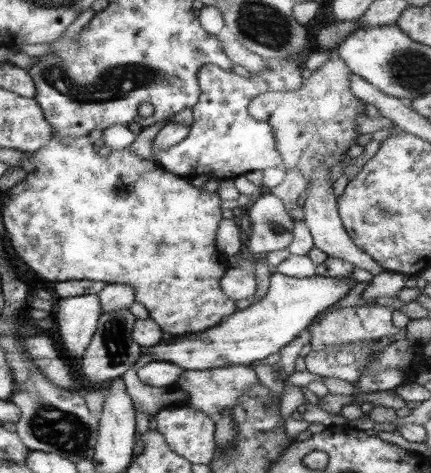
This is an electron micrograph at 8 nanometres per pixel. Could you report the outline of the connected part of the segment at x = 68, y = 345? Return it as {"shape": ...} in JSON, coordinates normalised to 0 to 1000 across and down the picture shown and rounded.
{"shape":[[[225,624],[137,630],[132,655],[121,666],[128,681],[132,681],[132,698],[137,698],[135,734],[153,742],[146,751],[158,757],[165,770],[174,770],[174,774],[186,770],[190,751],[197,748],[202,732],[216,719],[237,662],[237,647]]]}

